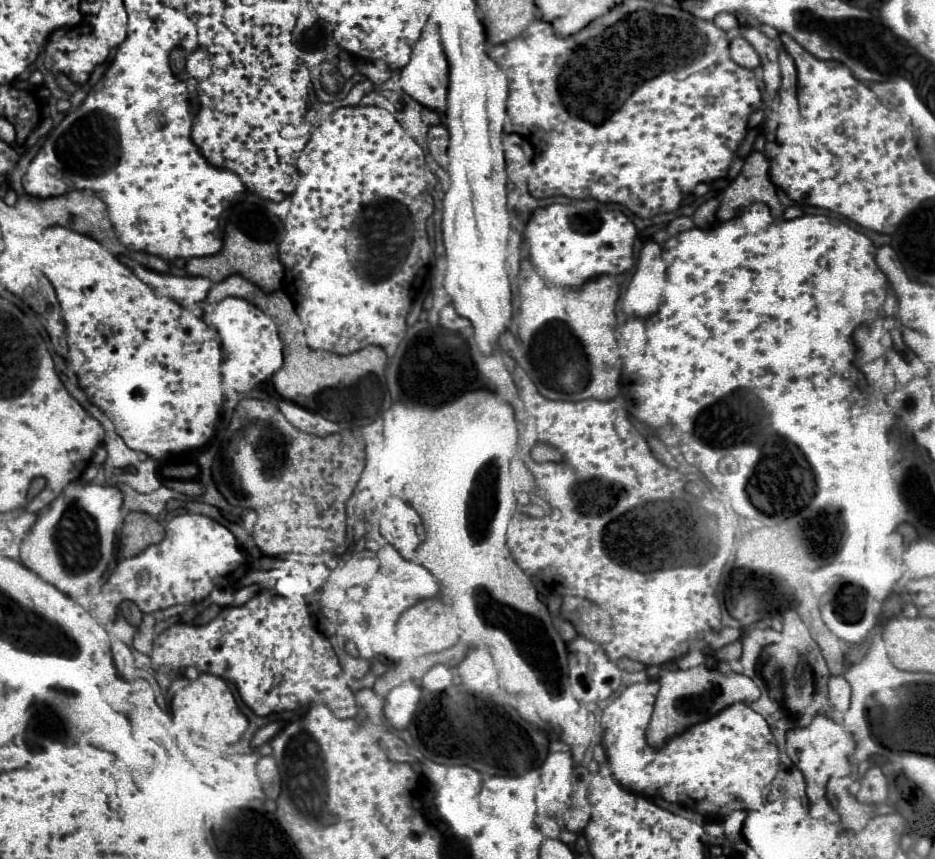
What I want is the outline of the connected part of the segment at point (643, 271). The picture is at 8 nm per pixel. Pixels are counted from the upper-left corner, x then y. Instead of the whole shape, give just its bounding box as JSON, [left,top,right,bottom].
[622,241,666,317]

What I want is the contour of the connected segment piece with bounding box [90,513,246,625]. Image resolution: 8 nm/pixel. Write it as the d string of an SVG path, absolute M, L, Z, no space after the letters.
M198 513L174 515L166 523L166 533L160 543L146 547L136 557L118 561L102 591L92 597L90 613L104 625L116 621L122 601L134 601L142 613L180 603L198 603L210 595L218 577L232 575L244 565L246 557L240 553L236 537L222 523Z

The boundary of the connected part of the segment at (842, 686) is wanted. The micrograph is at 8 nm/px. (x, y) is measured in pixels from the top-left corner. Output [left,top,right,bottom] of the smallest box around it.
[828,675,850,711]

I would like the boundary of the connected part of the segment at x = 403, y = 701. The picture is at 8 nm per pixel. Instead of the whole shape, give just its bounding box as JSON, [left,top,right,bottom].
[382,681,422,729]

